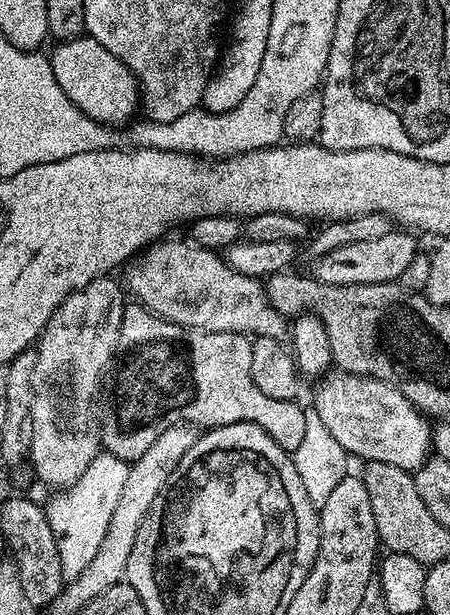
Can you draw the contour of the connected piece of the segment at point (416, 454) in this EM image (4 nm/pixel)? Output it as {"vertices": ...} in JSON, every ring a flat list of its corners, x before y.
{"vertices":[[338,374,335,377,335,380,325,381,327,384,319,390,318,397,312,400,312,406,340,446,351,457,359,456,362,462,388,462,388,466,400,466,411,474,422,468,432,452,432,428,426,425,427,417,388,382,367,376]]}

